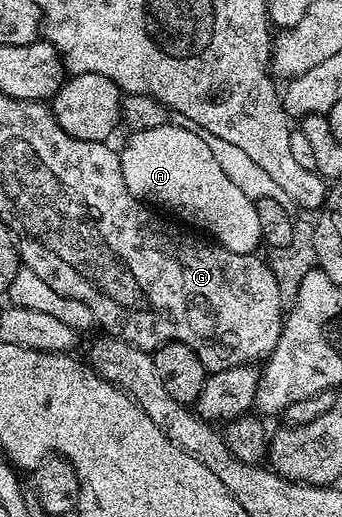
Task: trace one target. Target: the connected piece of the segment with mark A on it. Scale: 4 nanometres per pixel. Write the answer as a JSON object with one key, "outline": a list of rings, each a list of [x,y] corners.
{"outline":[[[168,124],[161,128],[136,130],[130,135],[131,139],[121,146],[119,159],[121,160],[121,172],[125,176],[125,184],[131,195],[143,199],[148,204],[154,204],[156,207],[164,206],[164,208],[159,207],[164,211],[172,210],[172,212],[167,212],[174,215],[176,219],[184,218],[184,220],[179,220],[186,223],[188,227],[210,236],[219,245],[229,248],[229,252],[256,253],[260,249],[258,246],[261,246],[263,242],[261,219],[257,216],[255,207],[256,199],[245,196],[245,192],[241,192],[241,188],[237,188],[237,184],[233,184],[233,180],[225,176],[223,163],[216,147],[198,129],[188,129]]]}

